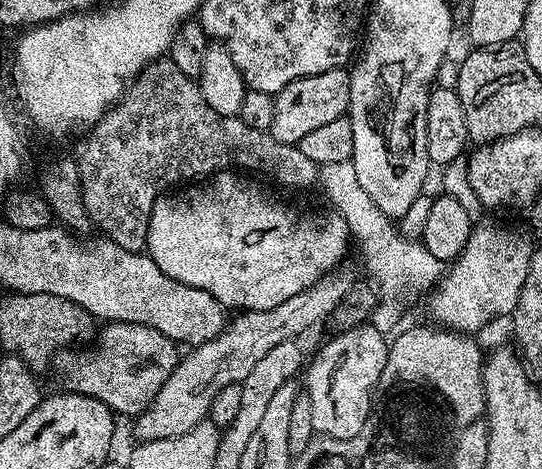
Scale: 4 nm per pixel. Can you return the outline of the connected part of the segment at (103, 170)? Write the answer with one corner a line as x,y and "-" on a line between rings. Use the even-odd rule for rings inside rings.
161,57
149,63
135,79
131,80
130,86
125,90
121,100
116,104
112,110
107,111
98,122
93,123
88,135
80,143
80,148
77,149
74,155
74,161
80,170
80,184
82,185
82,201
86,205
88,215
97,228
101,227
103,234
107,238
113,239
118,245
122,245
122,249
127,251
145,250
148,242
148,226
150,225
150,213
154,209
156,200
160,198
161,194
167,192
169,189
175,188
176,182
179,179
188,179
184,181
196,181
201,177
211,177
217,173
223,172
227,169
232,169
234,165
238,165
241,170
253,173
258,171
262,175
270,175
277,179
284,187
312,187
317,186
317,172
318,168
314,161
310,161
310,157
306,157
306,153
302,153
299,145
294,143
283,143
266,131
259,131
258,129
250,129
250,125
246,125
240,118
234,115
223,115
222,113
214,113
214,109
210,109
210,105
206,105
206,97
202,97
202,89
197,80
191,79
186,73
182,73
182,69
178,69
178,65
174,65
174,61
170,57

